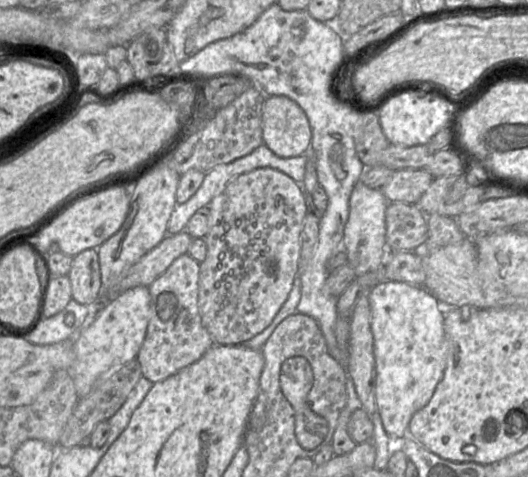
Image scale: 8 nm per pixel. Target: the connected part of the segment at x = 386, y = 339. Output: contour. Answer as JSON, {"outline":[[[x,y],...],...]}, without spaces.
{"outline":[[[383,280],[369,292],[371,330],[374,338],[375,398],[384,430],[392,440],[402,440],[408,434],[412,416],[432,398],[446,368],[444,315],[438,310],[438,300],[423,286]]]}

